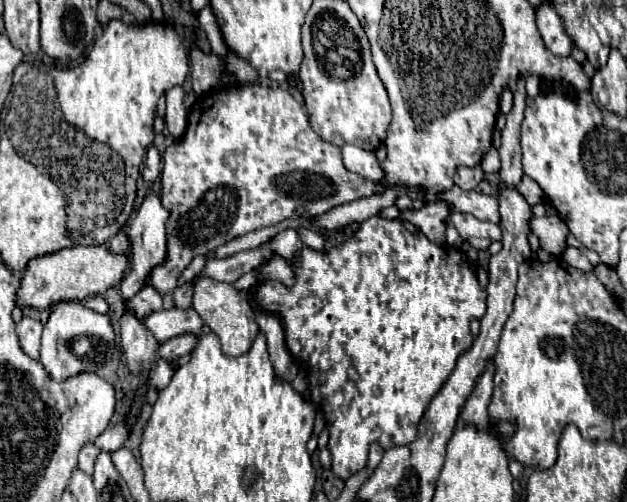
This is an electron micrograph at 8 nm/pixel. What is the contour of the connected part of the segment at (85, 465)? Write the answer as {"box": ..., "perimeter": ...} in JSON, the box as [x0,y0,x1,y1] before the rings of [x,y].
{"box":[79,444,101,476],"perimeter":[[[87,444],[87,446],[83,446],[81,452],[79,452],[79,470],[83,470],[85,474],[91,476],[99,452],[101,452],[101,450],[99,450],[95,444]]]}

